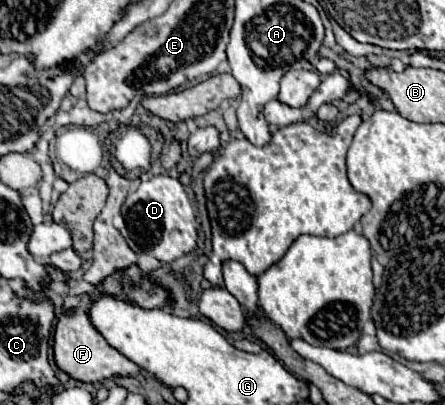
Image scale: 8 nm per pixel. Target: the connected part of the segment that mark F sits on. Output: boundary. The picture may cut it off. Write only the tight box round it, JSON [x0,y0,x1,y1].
[54,293,140,383]

